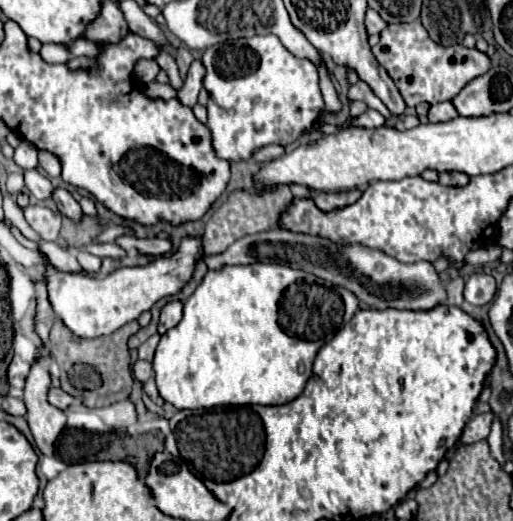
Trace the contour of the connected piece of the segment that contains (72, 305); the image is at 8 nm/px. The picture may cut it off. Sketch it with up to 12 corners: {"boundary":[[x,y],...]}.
{"boundary":[[203,239],[105,277],[47,267],[55,315],[79,337],[111,335],[179,293]]}

